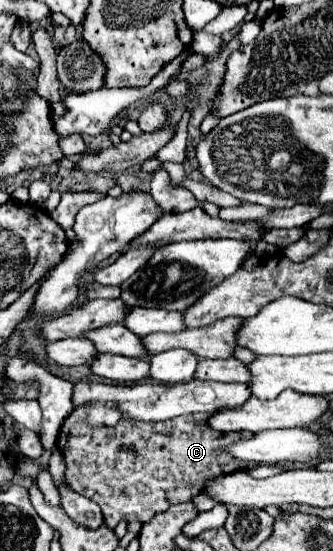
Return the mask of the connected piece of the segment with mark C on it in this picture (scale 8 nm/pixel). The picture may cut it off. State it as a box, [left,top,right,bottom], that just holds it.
[59,406,259,528]

